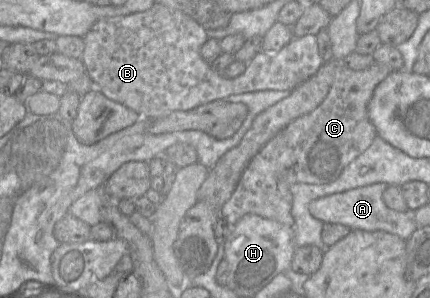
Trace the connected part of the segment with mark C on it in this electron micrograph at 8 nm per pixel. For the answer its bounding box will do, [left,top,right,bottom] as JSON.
[220,63,392,227]

